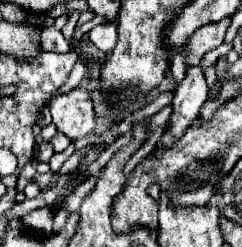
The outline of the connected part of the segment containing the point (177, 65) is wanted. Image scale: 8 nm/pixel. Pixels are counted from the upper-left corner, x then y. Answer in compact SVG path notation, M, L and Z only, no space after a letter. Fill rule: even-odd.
M174 54L174 56L172 56L170 72L172 72L172 78L174 78L176 82L180 82L180 80L186 76L186 70L184 70L184 58L180 58L180 54Z

